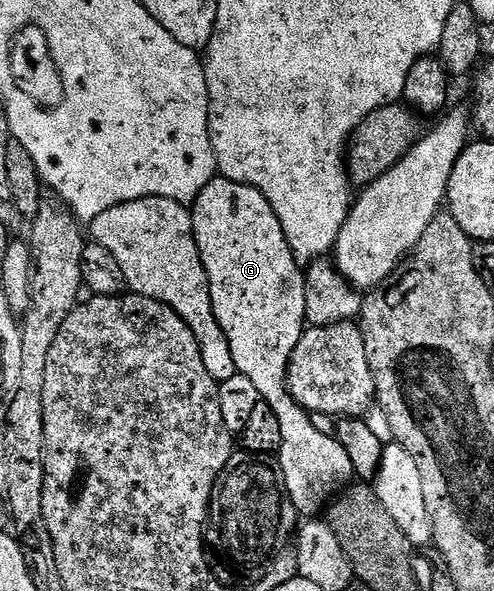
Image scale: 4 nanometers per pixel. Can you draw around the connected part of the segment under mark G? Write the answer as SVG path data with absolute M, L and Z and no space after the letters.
M217 175L215 180L200 191L196 200L192 201L190 211L192 233L208 279L208 297L212 303L212 313L222 334L228 339L228 349L232 355L231 367L239 375L250 378L261 401L268 404L270 410L274 410L274 414L278 414L278 426L282 429L278 459L284 491L288 493L301 517L319 517L325 511L326 501L335 497L338 490L353 483L356 471L350 462L350 454L346 454L335 435L327 436L316 430L310 413L288 390L288 363L294 354L294 346L298 346L306 330L305 273L302 271L302 265L294 258L292 247L286 242L274 210L266 202L264 195L249 184L239 184Z

